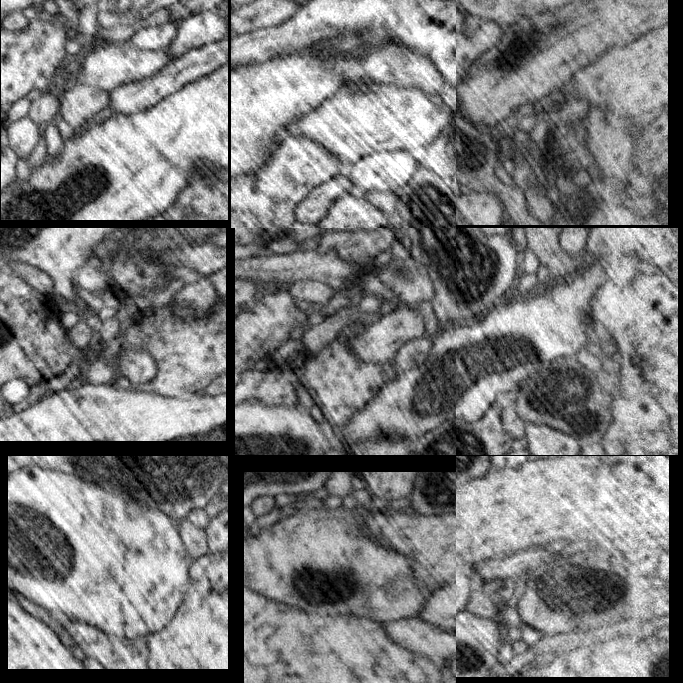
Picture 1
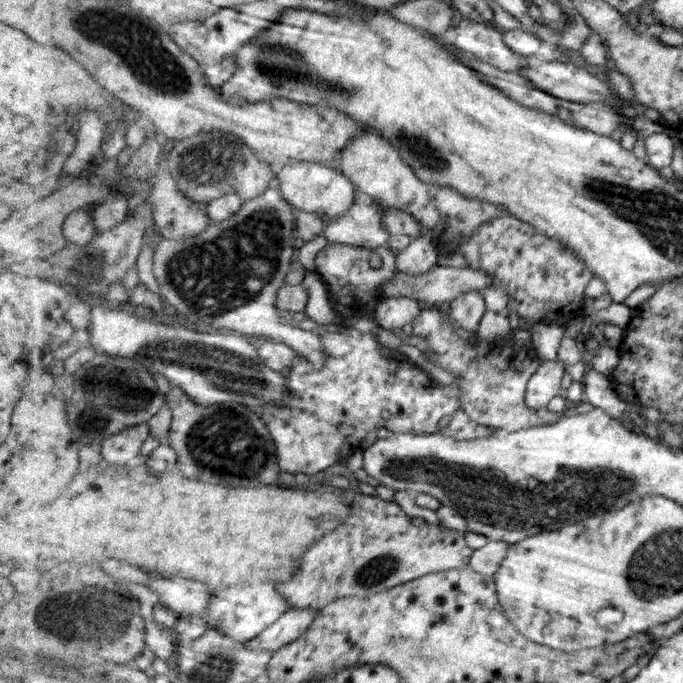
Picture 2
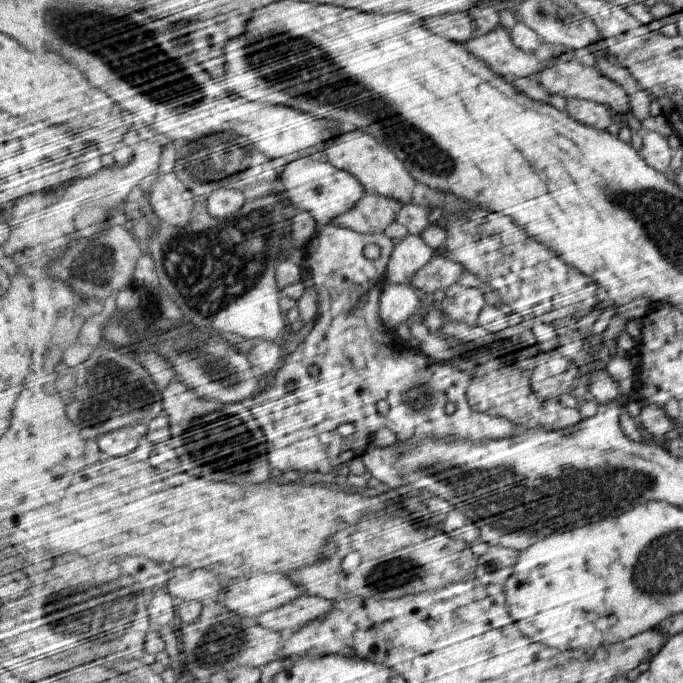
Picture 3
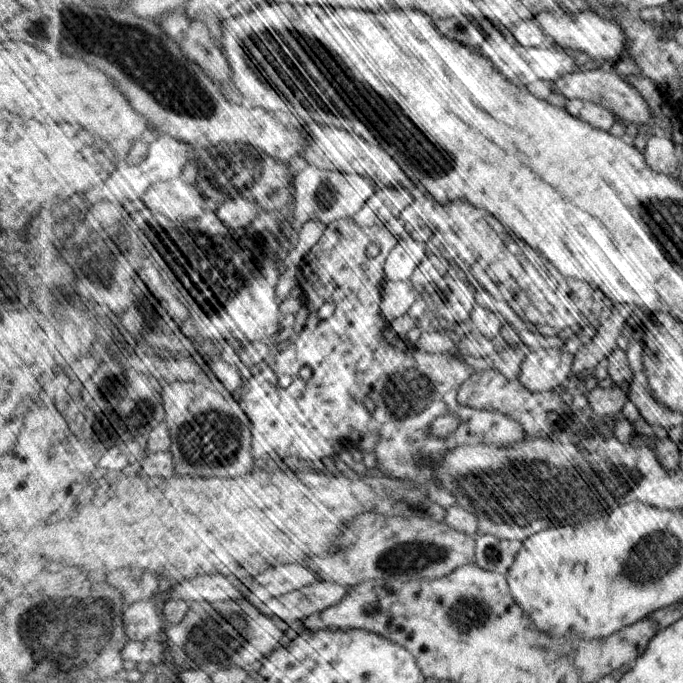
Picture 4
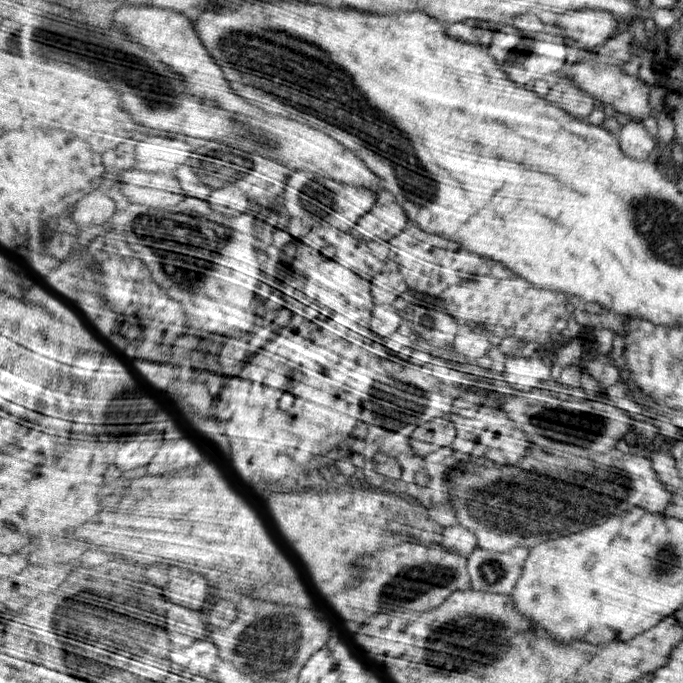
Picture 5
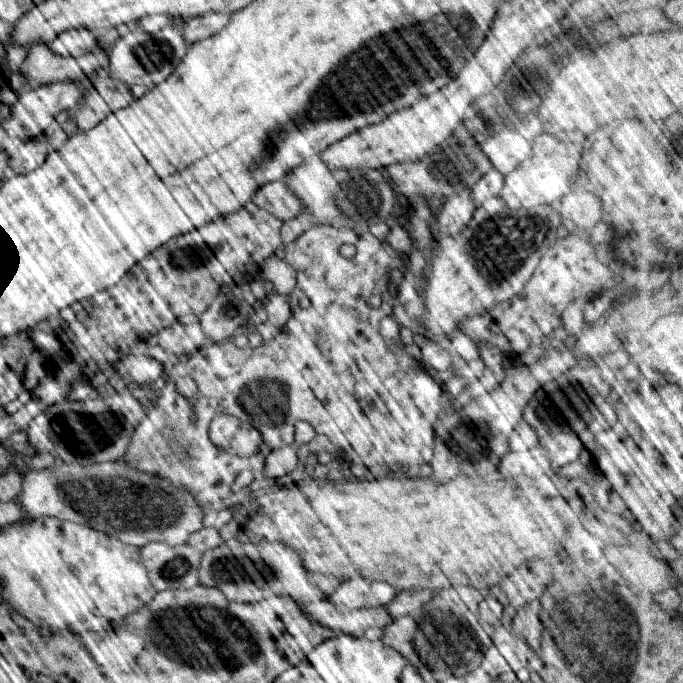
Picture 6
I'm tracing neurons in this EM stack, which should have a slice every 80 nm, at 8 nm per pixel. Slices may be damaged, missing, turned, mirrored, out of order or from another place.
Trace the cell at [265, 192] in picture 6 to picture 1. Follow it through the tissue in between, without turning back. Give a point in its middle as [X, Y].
[350, 213]

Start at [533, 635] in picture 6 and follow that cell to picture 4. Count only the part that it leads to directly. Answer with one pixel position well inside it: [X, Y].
[142, 625]

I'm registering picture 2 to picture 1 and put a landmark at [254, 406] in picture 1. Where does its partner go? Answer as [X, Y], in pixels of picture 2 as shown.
[435, 428]

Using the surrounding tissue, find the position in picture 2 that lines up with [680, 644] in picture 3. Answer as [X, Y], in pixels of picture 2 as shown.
[681, 645]

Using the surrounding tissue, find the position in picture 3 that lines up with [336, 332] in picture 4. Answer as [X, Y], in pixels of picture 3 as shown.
[341, 335]

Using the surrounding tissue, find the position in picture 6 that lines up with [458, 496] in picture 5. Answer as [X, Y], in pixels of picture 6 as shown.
[210, 495]

